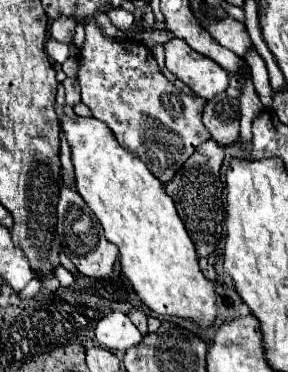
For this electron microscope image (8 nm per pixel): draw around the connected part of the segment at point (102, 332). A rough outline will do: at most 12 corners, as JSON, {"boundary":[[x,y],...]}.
{"boundary":[[122,312],[96,324],[102,348],[126,352],[142,334]]}

